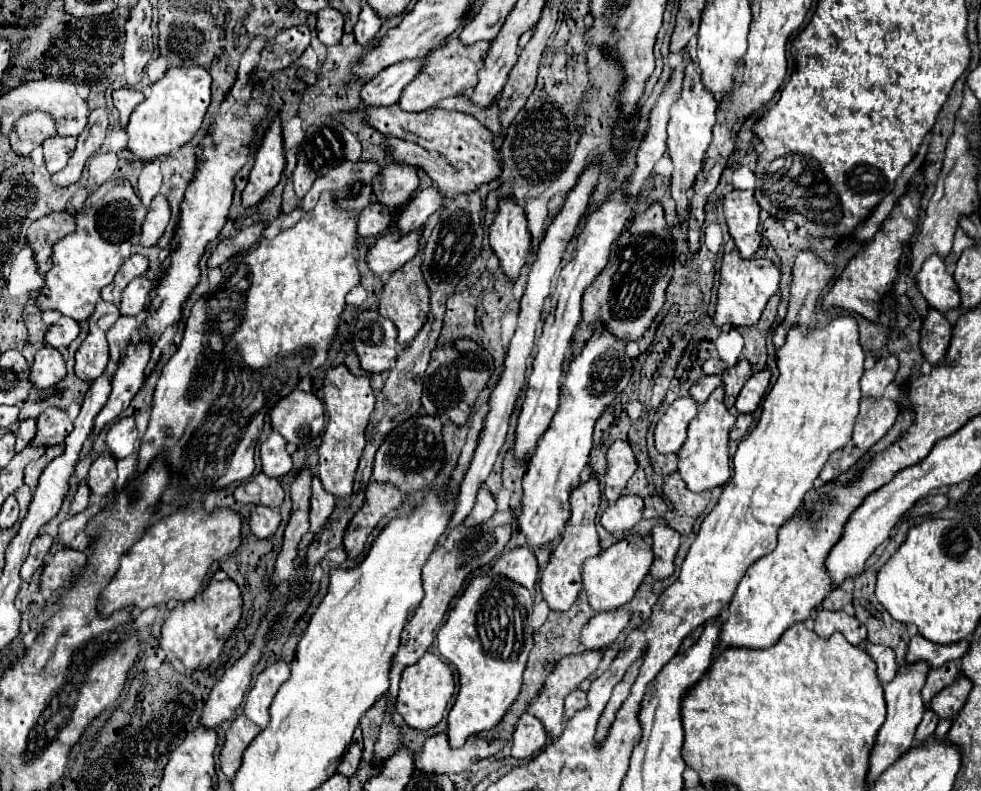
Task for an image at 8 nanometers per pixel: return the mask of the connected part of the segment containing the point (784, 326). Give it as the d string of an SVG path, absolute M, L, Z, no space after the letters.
M811 252L797 254L795 266L793 266L789 310L787 310L787 316L781 322L781 326L773 332L773 346L775 348L783 346L787 330L791 326L797 324L803 330L811 324L819 292L825 288L825 284L831 276L833 276L833 266L827 266L821 258L813 256Z

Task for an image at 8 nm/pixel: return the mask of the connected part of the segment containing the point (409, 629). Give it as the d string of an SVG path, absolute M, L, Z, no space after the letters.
M509 508L505 512L495 512L487 522L479 524L479 526L473 526L473 528L467 528L467 526L457 526L445 540L445 544L437 546L433 550L433 554L429 556L429 560L425 562L423 566L423 590L425 590L425 598L421 600L419 608L415 610L413 618L409 620L409 624L403 628L403 634L401 634L401 646L397 650L397 654L393 656L393 664L391 664L391 686L389 686L389 708L387 708L387 716L385 716L385 722L381 726L381 734L377 736L377 742L375 742L375 758L373 758L373 764L379 766L385 758L389 758L393 752L397 752L403 742L401 742L401 736L399 736L399 728L395 726L393 722L393 700L397 696L397 690L399 690L399 678L401 678L401 672L409 666L409 664L415 664L427 650L429 646L433 644L435 640L435 630L439 628L439 624L443 622L443 616L445 612L449 610L451 606L451 600L459 594L459 590L463 588L463 582L479 568L487 566L489 560L493 560L495 556L499 556L507 544L507 540L511 538L511 532L513 532L513 522L517 520L517 514L519 510L515 508Z

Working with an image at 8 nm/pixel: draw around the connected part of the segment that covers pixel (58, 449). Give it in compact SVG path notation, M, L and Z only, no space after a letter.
M51 446L51 448L45 450L45 454L43 454L37 462L31 462L31 464L25 468L25 484L27 484L31 490L37 488L37 482L39 482L39 476L41 476L41 472L43 472L43 468L45 468L55 456L59 456L61 452L63 452L63 446Z

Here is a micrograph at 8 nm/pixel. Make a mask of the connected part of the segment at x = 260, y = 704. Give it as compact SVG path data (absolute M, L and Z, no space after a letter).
M277 662L277 664L271 664L269 668L265 668L257 676L255 686L249 690L247 700L245 700L245 716L251 722L255 722L257 726L261 726L261 730L269 722L271 702L287 678L289 678L289 666L285 662Z

